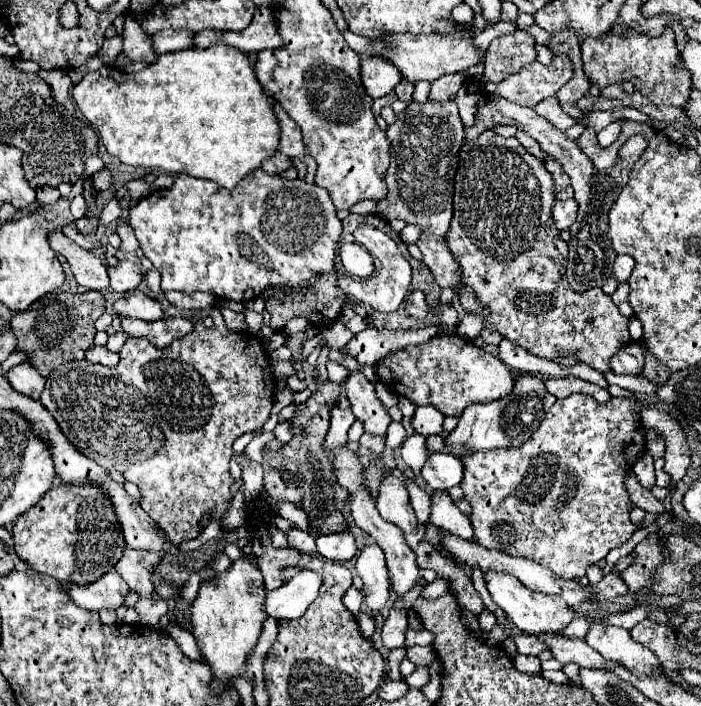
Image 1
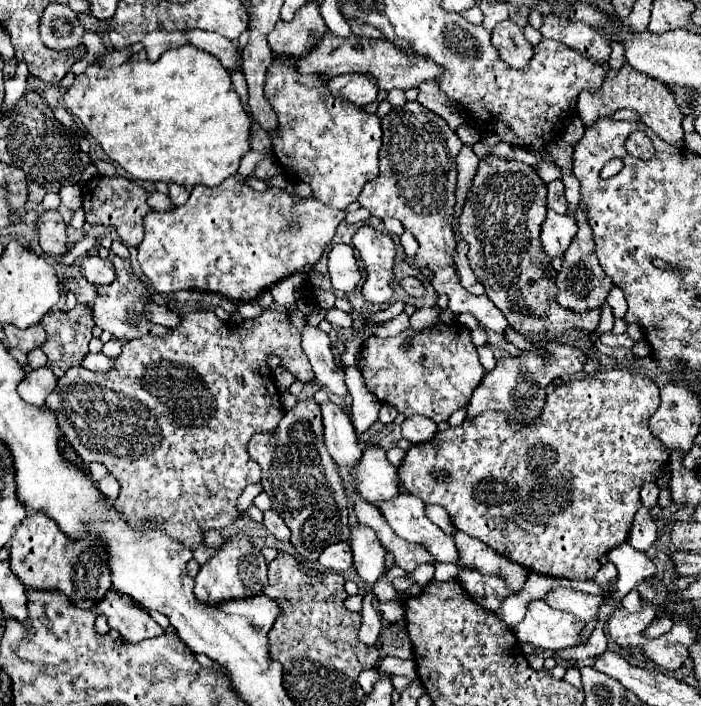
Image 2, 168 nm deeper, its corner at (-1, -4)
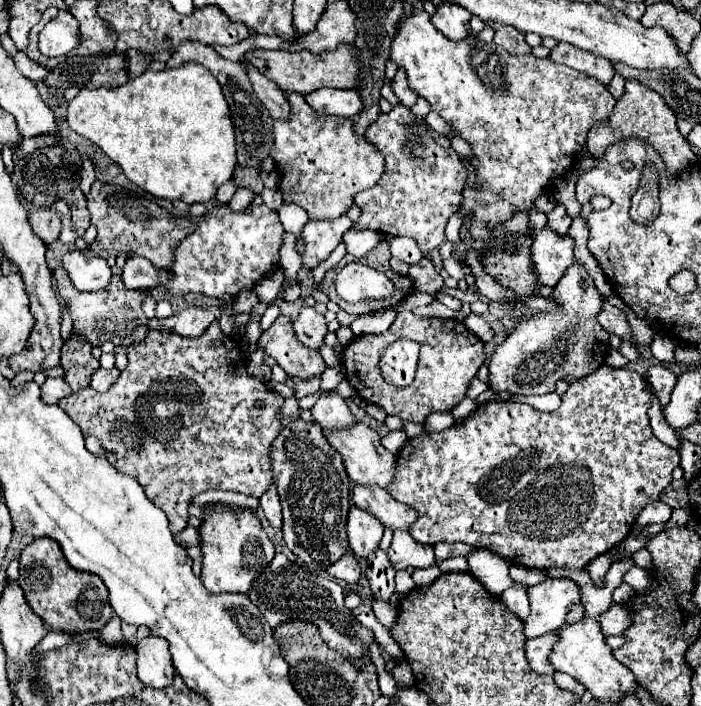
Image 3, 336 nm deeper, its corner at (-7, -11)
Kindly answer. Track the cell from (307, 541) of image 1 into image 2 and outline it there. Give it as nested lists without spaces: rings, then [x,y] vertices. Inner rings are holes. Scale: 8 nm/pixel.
[[[264,512],[264,526],[282,542],[290,542],[290,528],[284,524],[284,520],[274,512]]]

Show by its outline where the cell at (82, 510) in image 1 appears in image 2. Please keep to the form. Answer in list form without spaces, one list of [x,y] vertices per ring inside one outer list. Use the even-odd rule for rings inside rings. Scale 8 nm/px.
[[[32,510],[10,540],[10,568],[28,588],[56,588],[64,592],[72,604],[80,608],[94,608],[94,604],[112,588],[112,570],[108,568],[108,554],[100,540],[102,538],[94,538],[92,534],[70,538],[48,514],[44,516],[42,512]]]

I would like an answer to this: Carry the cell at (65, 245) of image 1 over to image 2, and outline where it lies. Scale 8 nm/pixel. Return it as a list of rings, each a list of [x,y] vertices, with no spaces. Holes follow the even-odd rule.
[[[48,210],[44,216],[38,220],[38,240],[48,256],[56,254],[66,254],[68,252],[68,242],[66,242],[66,224],[62,216],[56,210]]]

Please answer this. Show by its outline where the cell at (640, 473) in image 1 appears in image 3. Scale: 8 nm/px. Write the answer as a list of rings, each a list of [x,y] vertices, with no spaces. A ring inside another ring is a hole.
[[[656,501],[656,503],[646,505],[646,507],[640,511],[640,515],[638,515],[638,519],[636,519],[636,525],[642,529],[642,527],[652,525],[652,523],[666,523],[666,521],[670,519],[670,515],[672,515],[672,507],[668,507],[668,505],[662,503],[662,501]]]

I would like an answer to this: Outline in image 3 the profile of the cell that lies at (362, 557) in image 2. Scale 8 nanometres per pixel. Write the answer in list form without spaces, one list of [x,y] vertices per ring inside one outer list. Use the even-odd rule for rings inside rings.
[[[352,505],[350,513],[348,513],[346,531],[348,531],[352,553],[368,557],[370,553],[374,553],[378,549],[384,527],[370,511],[364,511],[364,509]]]

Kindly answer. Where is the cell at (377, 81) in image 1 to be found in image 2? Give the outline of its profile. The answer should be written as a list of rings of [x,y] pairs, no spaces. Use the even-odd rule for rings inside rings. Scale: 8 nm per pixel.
[[[358,72],[330,78],[328,84],[336,96],[342,96],[358,106],[366,106],[366,104],[374,102],[380,92],[378,80],[374,80],[374,76],[358,74]]]

